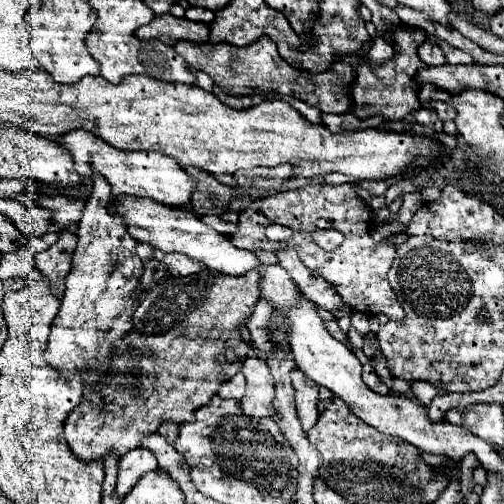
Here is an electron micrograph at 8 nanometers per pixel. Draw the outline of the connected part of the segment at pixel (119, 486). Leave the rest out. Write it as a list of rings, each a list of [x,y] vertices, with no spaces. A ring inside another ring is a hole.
[[[138,447],[134,451],[128,451],[120,459],[120,469],[118,469],[118,483],[116,483],[116,493],[120,499],[132,489],[132,485],[148,471],[154,471],[158,467],[158,461],[154,459],[154,453],[150,449]]]

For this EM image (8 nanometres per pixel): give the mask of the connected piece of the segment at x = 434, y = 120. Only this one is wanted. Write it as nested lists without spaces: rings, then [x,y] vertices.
[[[422,107],[422,109],[414,111],[414,117],[416,117],[416,121],[418,121],[418,123],[422,123],[422,125],[432,125],[434,129],[442,129],[442,121],[438,119],[436,111],[432,111],[432,109]]]

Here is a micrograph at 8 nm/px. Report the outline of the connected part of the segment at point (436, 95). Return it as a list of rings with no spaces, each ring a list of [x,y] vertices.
[[[422,85],[418,97],[420,97],[422,105],[428,105],[428,101],[432,101],[432,99],[448,101],[448,99],[450,99],[450,93],[448,93],[448,91],[442,91],[440,87],[434,87],[434,85]]]

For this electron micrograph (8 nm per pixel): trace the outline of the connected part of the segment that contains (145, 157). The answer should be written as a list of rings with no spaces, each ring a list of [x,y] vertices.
[[[82,129],[66,131],[64,135],[56,137],[56,143],[72,155],[74,169],[82,179],[92,177],[92,173],[100,173],[110,183],[112,195],[124,193],[132,197],[152,197],[154,201],[172,207],[182,207],[190,201],[194,181],[170,155],[148,151],[118,151],[102,139],[98,139],[94,133]]]

